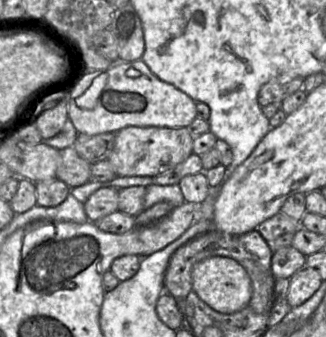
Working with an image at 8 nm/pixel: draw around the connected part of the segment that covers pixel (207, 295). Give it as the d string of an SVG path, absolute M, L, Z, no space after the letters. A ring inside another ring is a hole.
M214 256L198 262L192 269L192 289L210 308L222 314L240 311L249 303L252 284L246 270L234 259Z

